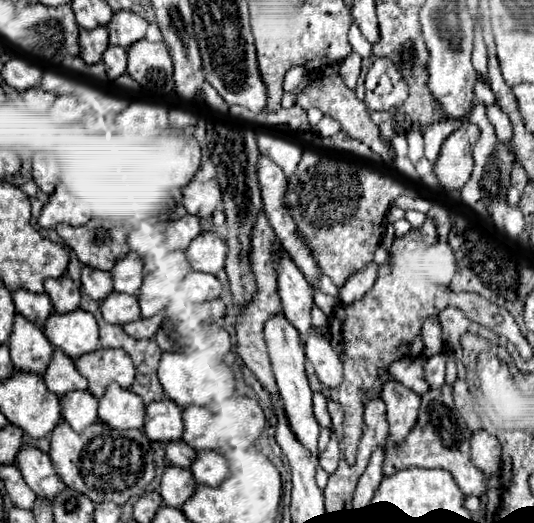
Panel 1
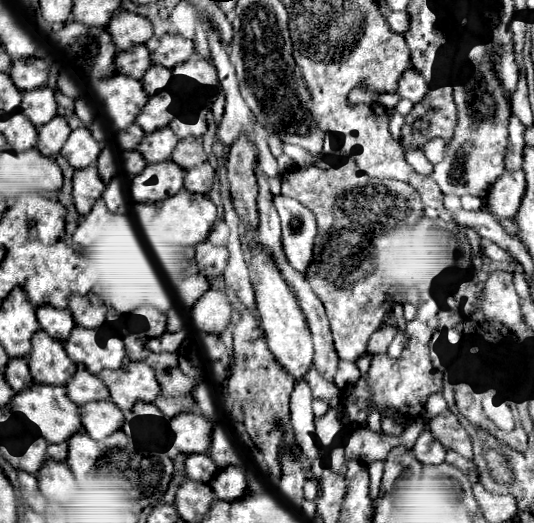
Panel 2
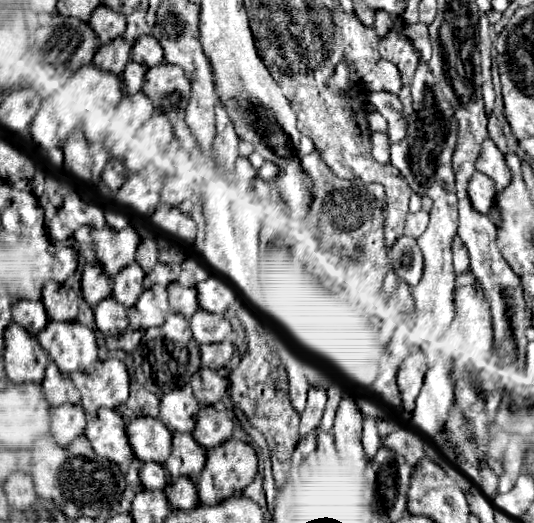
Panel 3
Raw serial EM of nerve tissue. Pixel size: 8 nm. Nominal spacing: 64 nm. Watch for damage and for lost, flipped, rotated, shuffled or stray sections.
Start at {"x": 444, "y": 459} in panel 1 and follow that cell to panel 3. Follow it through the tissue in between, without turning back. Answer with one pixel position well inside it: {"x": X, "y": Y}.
{"x": 433, "y": 494}

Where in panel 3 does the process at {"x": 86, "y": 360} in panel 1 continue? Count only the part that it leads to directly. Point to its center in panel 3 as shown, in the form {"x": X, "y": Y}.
{"x": 108, "y": 386}

